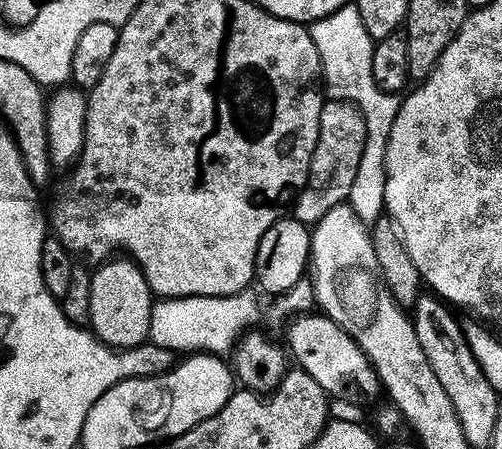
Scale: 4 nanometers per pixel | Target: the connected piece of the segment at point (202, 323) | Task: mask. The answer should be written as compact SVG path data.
M250 289L237 292L233 296L189 296L188 298L165 298L156 301L151 307L150 341L161 348L176 352L202 352L216 356L230 355L235 349L235 342L244 330L256 325L255 317L260 317L259 302L251 295Z

